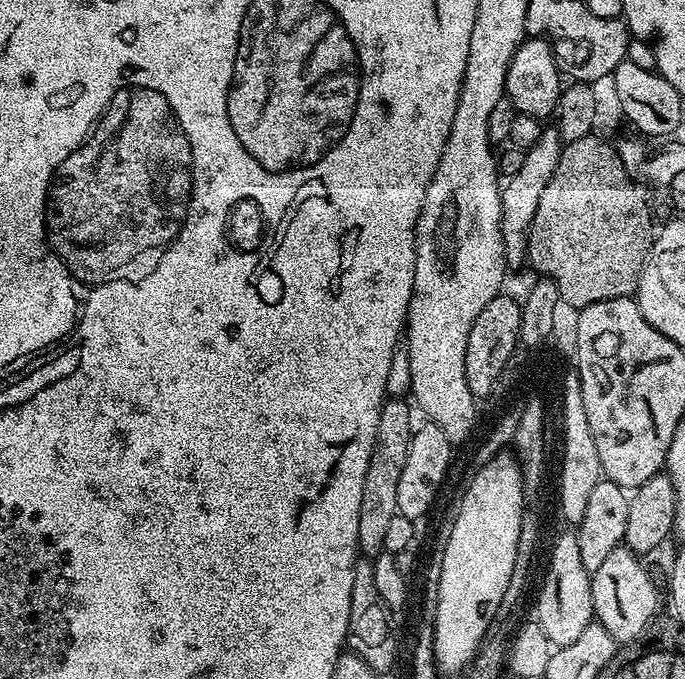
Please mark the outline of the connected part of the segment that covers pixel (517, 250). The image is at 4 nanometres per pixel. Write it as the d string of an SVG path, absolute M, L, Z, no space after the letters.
M555 126L545 127L540 133L538 142L527 148L523 167L520 167L518 174L509 176L503 181L500 190L500 229L504 243L504 263L509 269L525 267L528 231L532 225L534 210L538 210L542 190L546 190L546 185L550 183L550 174L554 174L554 169L558 166L561 147L560 131Z

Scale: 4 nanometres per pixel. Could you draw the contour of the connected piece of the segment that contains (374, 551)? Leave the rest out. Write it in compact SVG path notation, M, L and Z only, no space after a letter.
M404 398L385 399L378 418L378 434L370 462L366 466L366 482L362 485L362 510L358 514L358 542L365 557L380 555L386 542L386 526L398 515L398 477L406 467L406 454L410 454L410 442L414 431L413 409Z

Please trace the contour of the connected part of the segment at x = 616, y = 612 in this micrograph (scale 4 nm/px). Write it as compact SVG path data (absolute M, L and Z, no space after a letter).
M626 546L615 548L602 561L602 566L591 573L592 610L595 623L606 626L618 642L637 640L645 628L653 623L652 615L656 612L656 588L643 568L641 557Z

